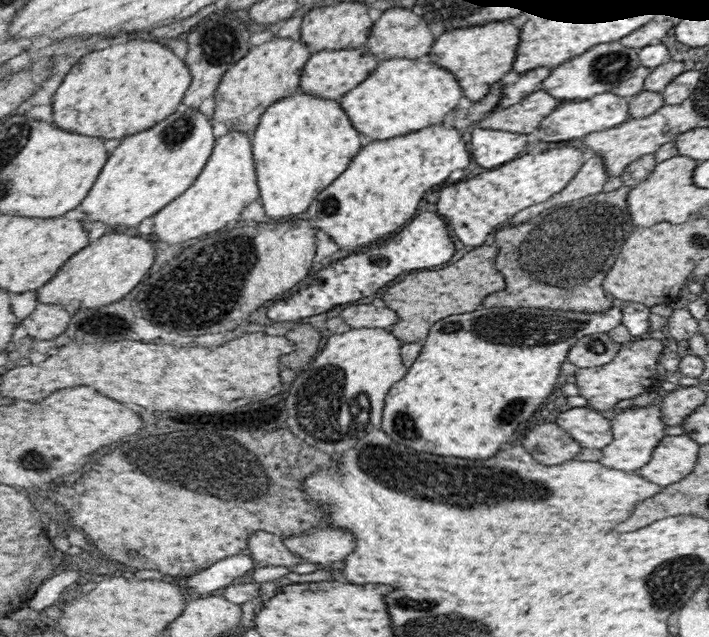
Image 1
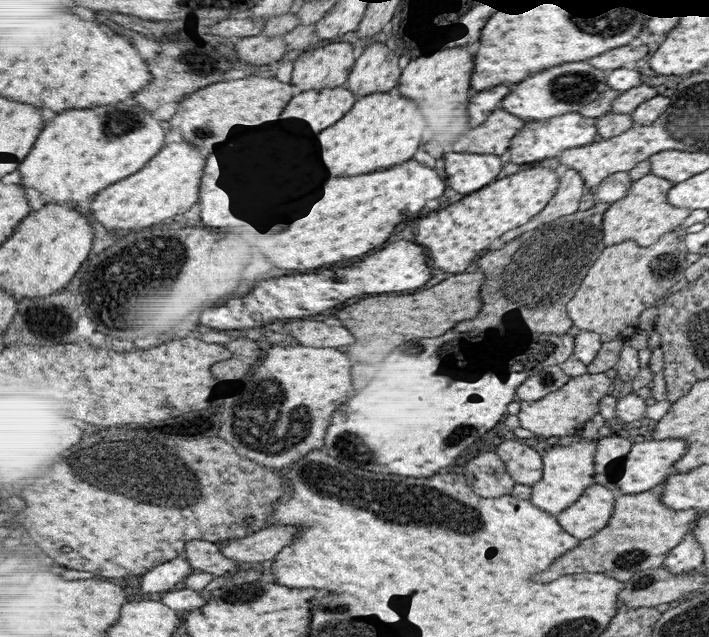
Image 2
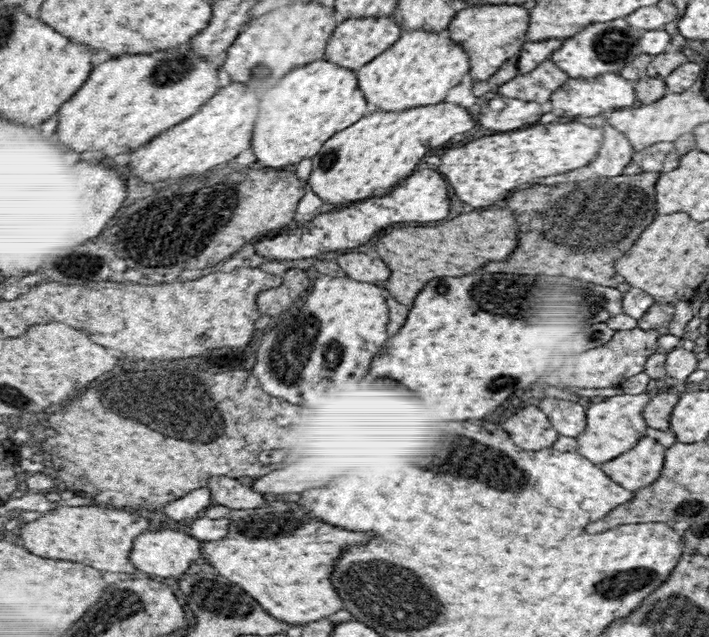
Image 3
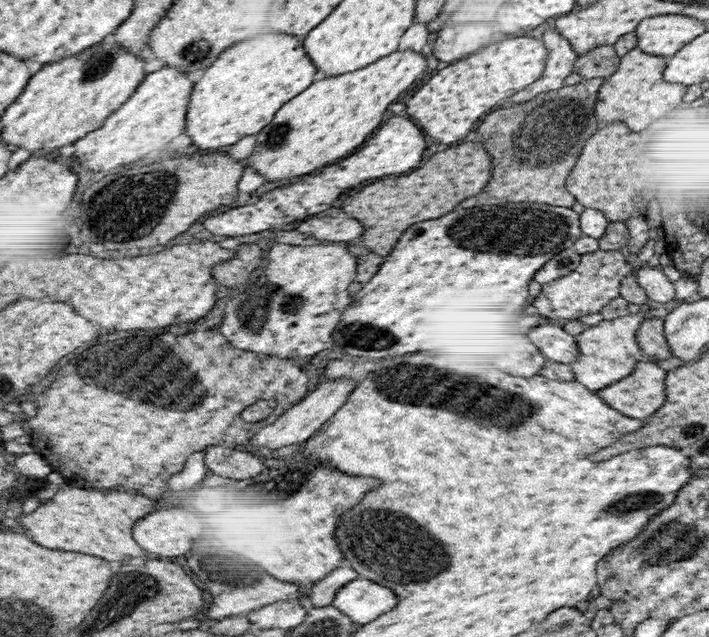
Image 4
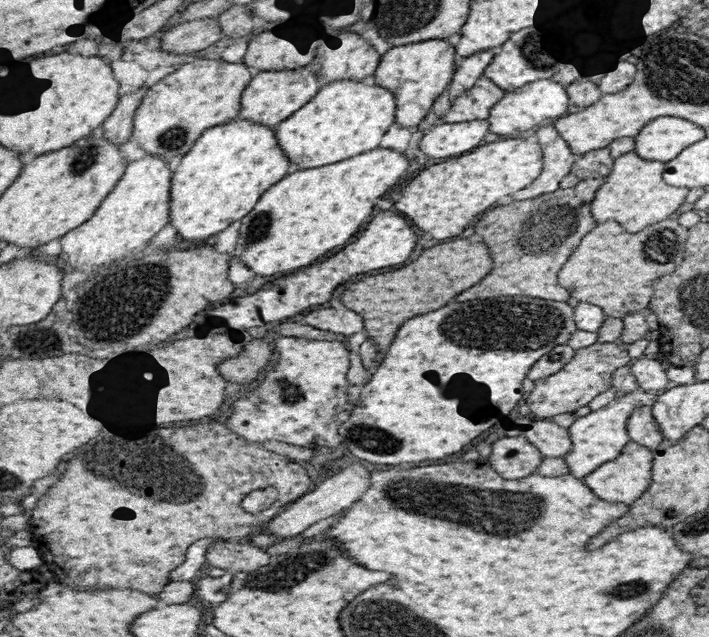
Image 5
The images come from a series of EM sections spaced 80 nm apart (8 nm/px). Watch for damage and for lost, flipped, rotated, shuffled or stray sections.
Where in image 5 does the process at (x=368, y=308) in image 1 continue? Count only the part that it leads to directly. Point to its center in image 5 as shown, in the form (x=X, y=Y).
(x=341, y=321)

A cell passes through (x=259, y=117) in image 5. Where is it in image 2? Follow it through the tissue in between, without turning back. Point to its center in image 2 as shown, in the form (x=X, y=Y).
(x=310, y=113)

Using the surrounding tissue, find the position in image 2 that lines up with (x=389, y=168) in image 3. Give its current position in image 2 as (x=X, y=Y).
(x=354, y=242)

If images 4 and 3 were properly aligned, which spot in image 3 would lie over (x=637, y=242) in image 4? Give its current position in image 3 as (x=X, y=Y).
(x=676, y=324)

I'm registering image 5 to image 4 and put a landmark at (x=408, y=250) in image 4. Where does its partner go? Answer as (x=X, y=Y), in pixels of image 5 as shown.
(x=401, y=348)

